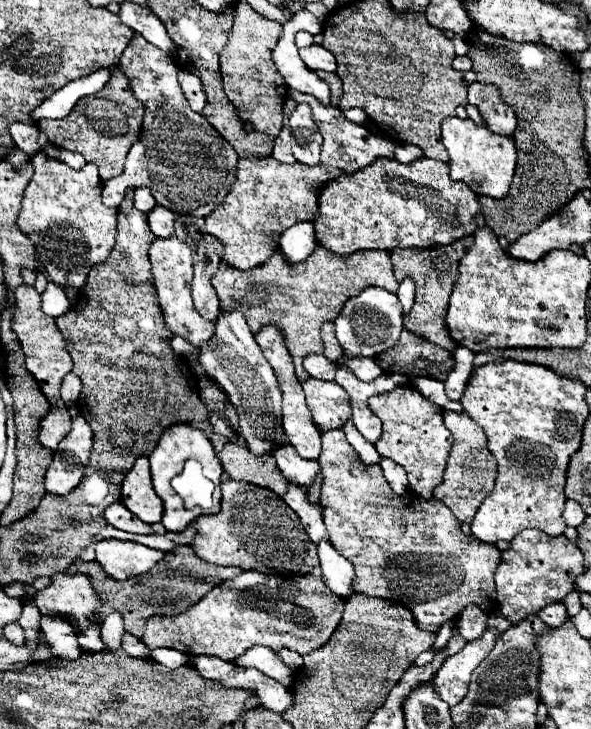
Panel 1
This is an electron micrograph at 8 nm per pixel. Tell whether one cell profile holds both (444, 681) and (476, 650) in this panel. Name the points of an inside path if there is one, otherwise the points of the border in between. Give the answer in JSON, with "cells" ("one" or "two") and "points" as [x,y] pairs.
{"cells":"one","points":[[461,670]]}

